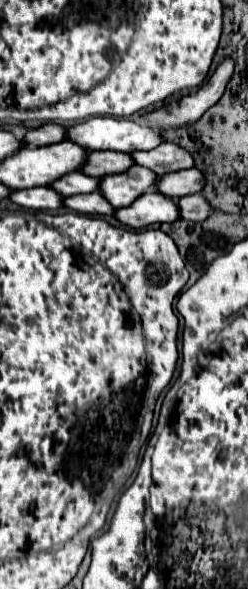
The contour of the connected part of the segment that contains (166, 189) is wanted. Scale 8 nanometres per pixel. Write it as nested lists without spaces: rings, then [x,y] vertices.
[[[184,169],[184,171],[178,171],[178,173],[166,173],[158,179],[158,185],[156,185],[156,191],[166,195],[166,197],[172,197],[172,199],[178,199],[178,197],[184,197],[184,195],[192,195],[192,193],[198,193],[204,185],[204,177],[198,169]]]

